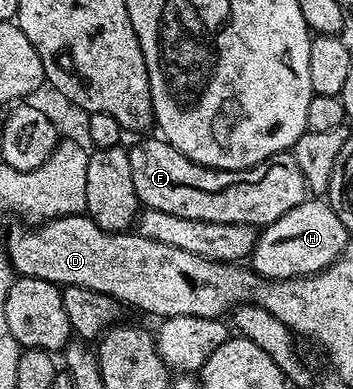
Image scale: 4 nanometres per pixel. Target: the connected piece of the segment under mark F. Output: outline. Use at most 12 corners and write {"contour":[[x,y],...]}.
{"contour":[[159,136],[127,147],[141,207],[263,228],[310,191],[290,152],[206,168]]}

